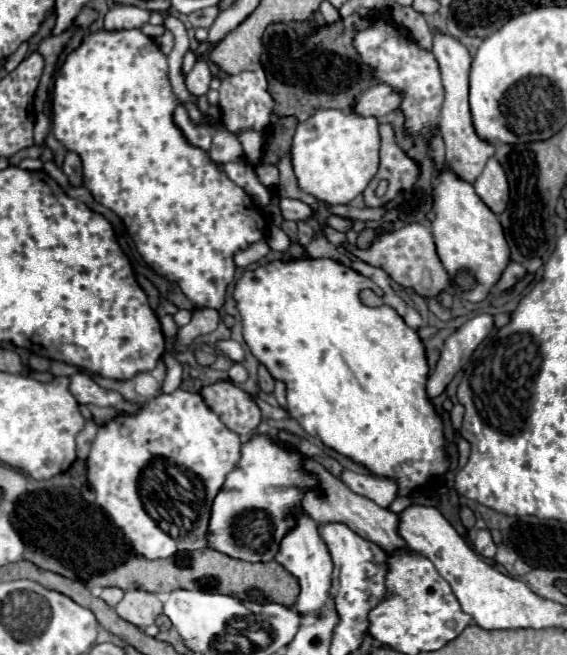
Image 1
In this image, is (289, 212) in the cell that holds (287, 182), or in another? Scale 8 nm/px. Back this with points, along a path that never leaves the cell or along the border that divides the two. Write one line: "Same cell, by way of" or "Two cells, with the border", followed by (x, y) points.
Two cells, with the border (280, 198), (298, 199), (299, 201), (302, 201), (303, 203), (309, 205), (313, 213)

